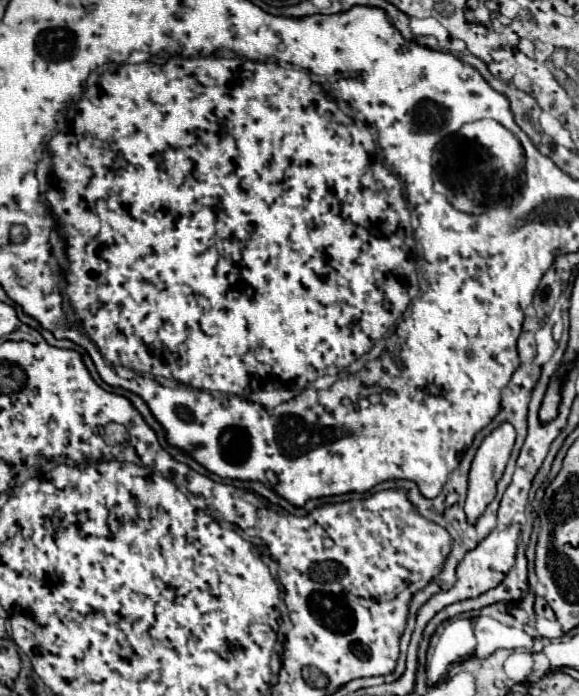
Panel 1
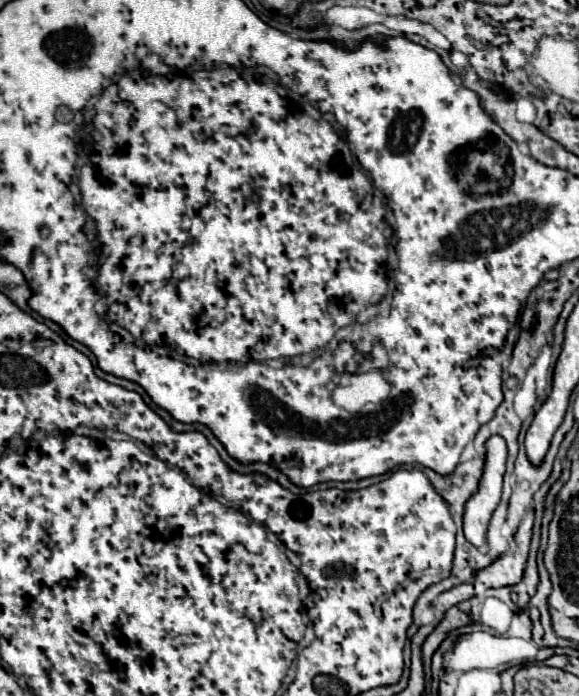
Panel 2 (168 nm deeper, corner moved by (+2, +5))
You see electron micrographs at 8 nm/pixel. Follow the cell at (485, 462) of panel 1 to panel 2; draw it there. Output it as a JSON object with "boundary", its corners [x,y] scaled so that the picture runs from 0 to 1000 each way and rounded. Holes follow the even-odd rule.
{"boundary":[[[850,626],[839,635],[839,670],[826,707],[805,721],[801,733],[801,767],[808,779],[832,787],[839,779],[843,750],[867,713],[867,684],[874,667],[874,635],[864,626]]]}

